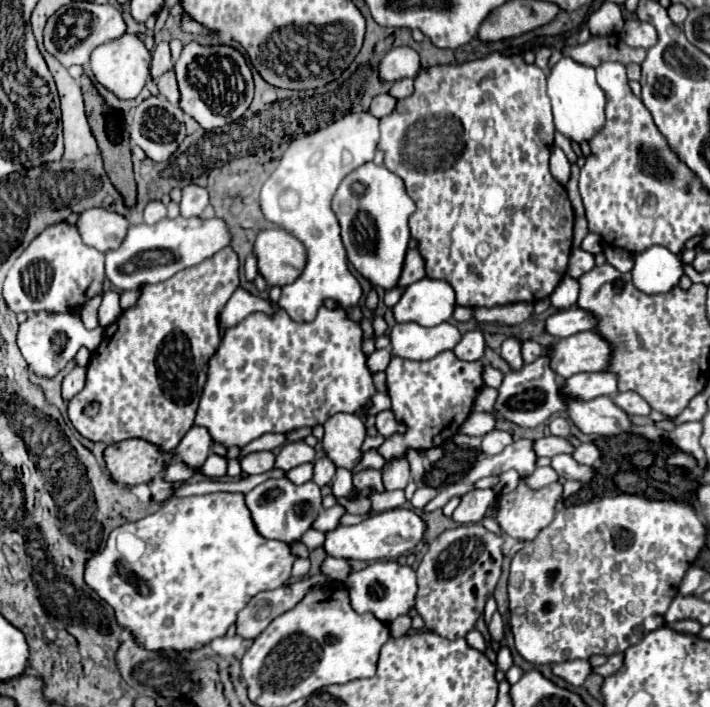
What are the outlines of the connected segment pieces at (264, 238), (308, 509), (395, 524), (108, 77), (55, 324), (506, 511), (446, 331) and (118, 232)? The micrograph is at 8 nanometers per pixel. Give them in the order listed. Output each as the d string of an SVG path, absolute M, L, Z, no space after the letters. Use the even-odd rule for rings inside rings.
M286 229L260 231L254 243L258 255L258 271L266 277L268 285L290 285L304 271L308 253L292 233Z
M286 477L282 479L268 479L254 487L246 495L246 505L252 513L254 525L266 539L276 539L284 543L298 541L312 525L312 521L322 511L322 495L318 497L318 485L314 481L308 481L304 485L294 485Z
M390 509L372 517L366 517L358 525L338 525L336 529L326 533L324 551L330 557L344 557L344 559L362 559L362 561L378 561L378 559L394 559L422 541L424 535L424 521L416 511L410 509Z
M126 33L124 37L116 39L116 41L108 41L100 47L96 47L92 51L90 63L92 63L92 73L98 79L98 83L102 83L108 91L118 95L118 99L128 101L128 99L134 99L144 89L144 85L148 81L150 51L144 47L140 37Z
M30 313L28 319L18 327L16 343L20 347L22 357L28 363L30 373L44 379L54 379L68 365L68 361L74 359L78 349L86 347L93 352L103 338L104 328L98 326L89 330L84 327L82 319L72 313Z
M520 479L518 487L510 493L500 493L498 495L498 509L496 509L496 521L502 527L502 531L514 539L522 539L522 541L530 541L534 539L546 525L550 525L550 521L554 519L554 505L558 501L558 497L562 495L562 485L560 483L550 483L542 489L530 489L526 485L526 479Z
M398 323L390 331L392 353L402 359L426 361L442 351L452 351L460 343L460 331L452 323L422 327L418 323Z
M96 207L84 211L76 227L86 245L108 253L108 249L116 249L116 245L120 245L120 237L124 237L132 223L114 211Z

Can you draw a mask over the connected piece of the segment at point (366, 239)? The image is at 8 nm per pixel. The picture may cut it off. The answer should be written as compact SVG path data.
M366 163L344 177L334 195L332 209L342 229L340 237L348 259L358 273L362 273L376 287L396 287L410 241L408 217L416 209L414 201L406 195L402 179L390 173L384 165L378 167L374 163Z

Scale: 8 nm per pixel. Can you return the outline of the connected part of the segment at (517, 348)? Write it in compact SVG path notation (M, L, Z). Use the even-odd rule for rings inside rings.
M508 337L502 347L500 347L500 355L508 361L508 365L516 371L522 369L522 339L518 337Z

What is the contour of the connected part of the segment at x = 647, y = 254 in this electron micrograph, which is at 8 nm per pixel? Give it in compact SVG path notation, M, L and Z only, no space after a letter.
M660 245L638 253L634 261L634 285L644 293L666 293L678 285L684 273L680 259Z

